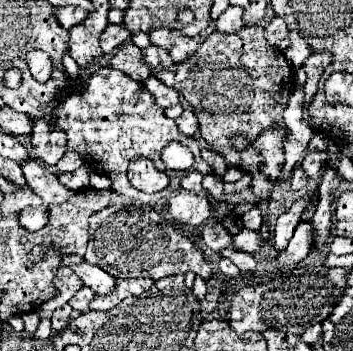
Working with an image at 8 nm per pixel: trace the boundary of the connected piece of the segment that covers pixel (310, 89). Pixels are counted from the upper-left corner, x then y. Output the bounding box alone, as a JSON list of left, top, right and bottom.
[303,52,331,104]

